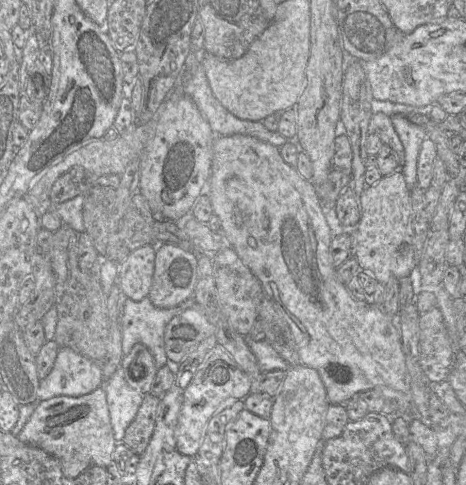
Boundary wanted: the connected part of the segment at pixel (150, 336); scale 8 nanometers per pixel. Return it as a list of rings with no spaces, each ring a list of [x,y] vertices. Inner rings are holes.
[[[148,297],[141,301],[126,298],[120,323],[123,356],[134,345],[143,344],[152,354],[158,369],[171,364],[165,352],[165,328],[176,315],[192,306],[195,306],[193,298],[169,309],[155,307]]]

